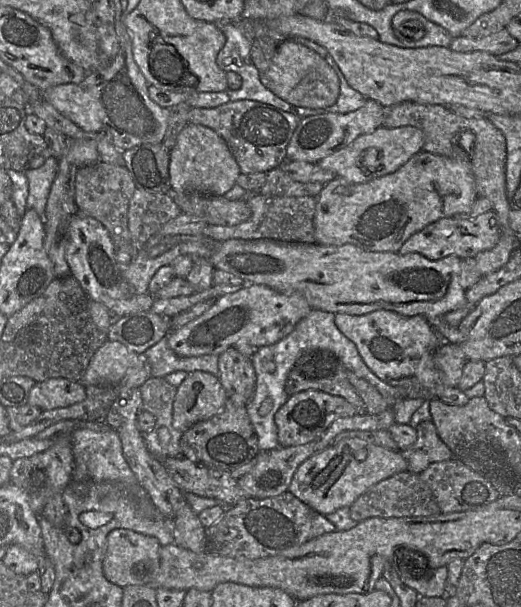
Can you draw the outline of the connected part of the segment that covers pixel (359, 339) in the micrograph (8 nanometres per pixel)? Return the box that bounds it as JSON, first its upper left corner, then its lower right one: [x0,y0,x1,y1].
[335,310,469,406]

